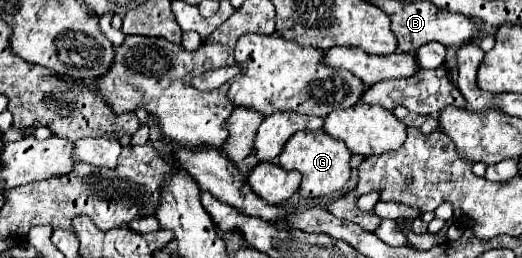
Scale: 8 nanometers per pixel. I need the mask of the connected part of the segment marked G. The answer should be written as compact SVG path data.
M324 129L296 131L286 141L282 153L278 155L280 165L284 169L296 169L302 173L302 185L300 185L302 197L322 197L340 191L350 179L350 157L352 157L350 149L342 141L330 137Z

